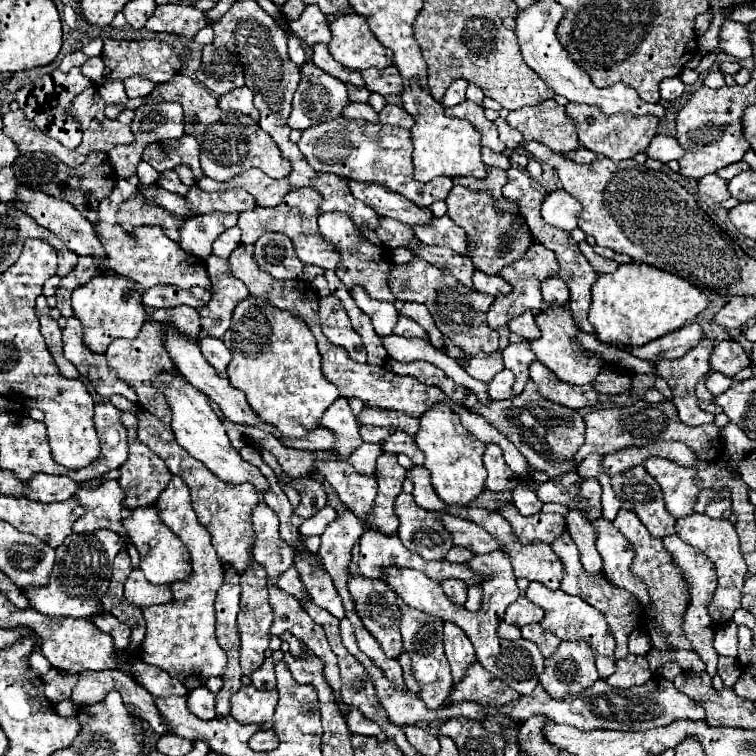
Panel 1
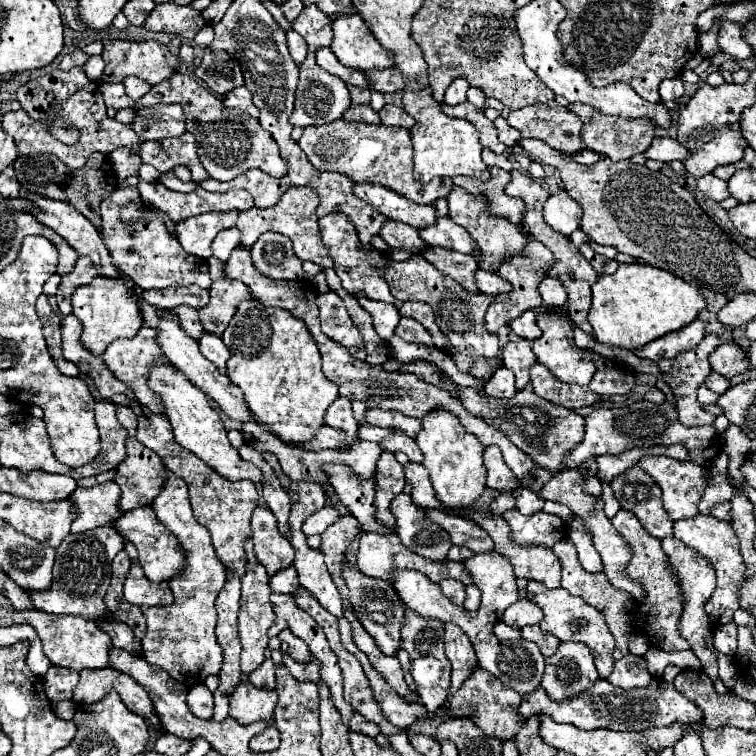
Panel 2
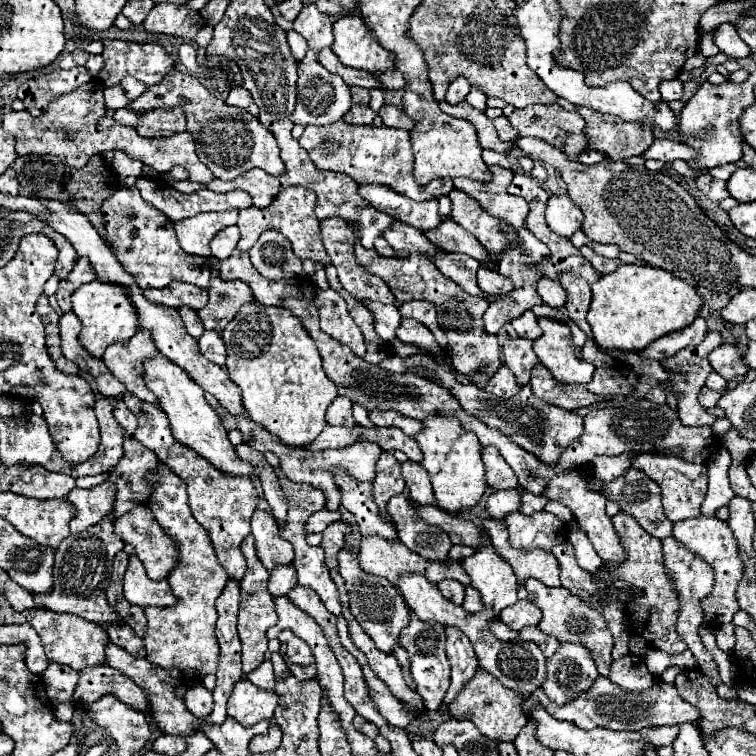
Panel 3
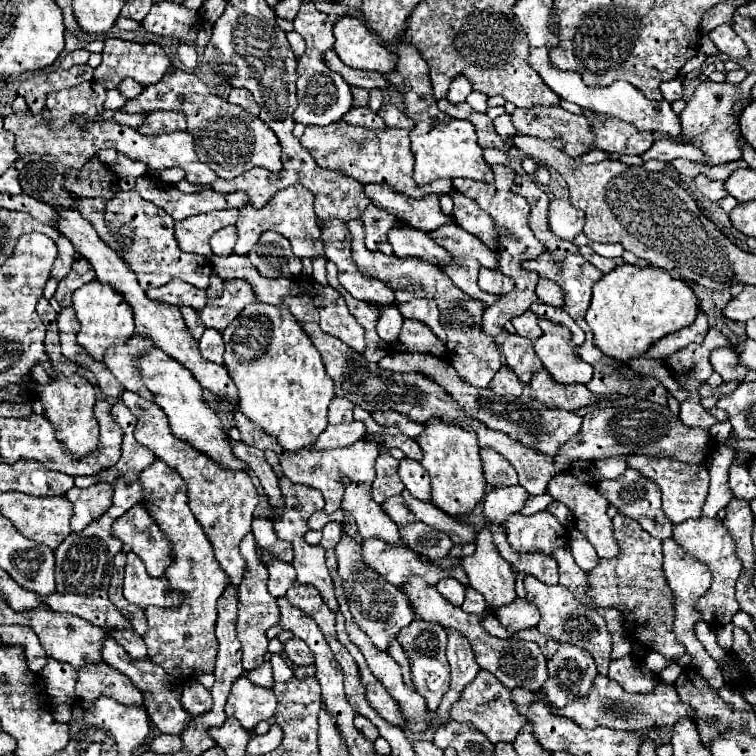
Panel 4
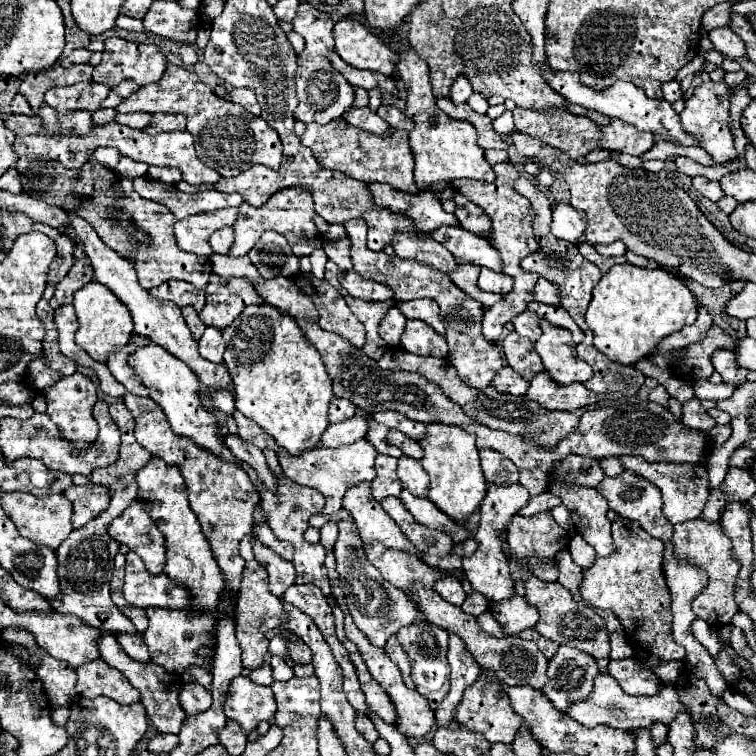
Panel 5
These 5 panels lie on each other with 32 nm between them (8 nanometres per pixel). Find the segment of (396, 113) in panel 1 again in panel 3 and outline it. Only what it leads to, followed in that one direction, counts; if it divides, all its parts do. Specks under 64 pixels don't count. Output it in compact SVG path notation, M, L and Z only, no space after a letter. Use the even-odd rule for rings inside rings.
M384 104L378 114L380 114L384 126L394 126L394 128L404 128L404 130L414 128L414 120L410 116L406 116L404 110L400 110L400 108L392 106L392 104Z

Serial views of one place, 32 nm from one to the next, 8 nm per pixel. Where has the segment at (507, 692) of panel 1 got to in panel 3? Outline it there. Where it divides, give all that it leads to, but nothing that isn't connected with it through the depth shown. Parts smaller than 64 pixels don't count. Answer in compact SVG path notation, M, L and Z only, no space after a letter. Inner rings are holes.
M478 668L476 676L468 680L468 684L464 684L464 688L456 696L456 700L452 700L448 710L452 718L474 722L476 728L484 736L488 736L490 740L498 740L498 742L512 742L528 720L520 710L520 696L514 690L504 688L500 680L496 680L492 674L484 672L482 668Z

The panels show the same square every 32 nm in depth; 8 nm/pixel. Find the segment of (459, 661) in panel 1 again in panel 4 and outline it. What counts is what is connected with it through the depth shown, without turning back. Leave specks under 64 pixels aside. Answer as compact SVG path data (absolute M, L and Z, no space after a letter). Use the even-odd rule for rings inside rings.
M448 628L446 632L448 632L446 656L448 656L450 668L452 668L452 682L450 682L450 690L444 694L442 704L436 712L444 720L450 716L450 706L460 698L460 692L464 690L464 686L470 684L480 670L468 640L464 636L460 636L460 632L456 632L456 630Z

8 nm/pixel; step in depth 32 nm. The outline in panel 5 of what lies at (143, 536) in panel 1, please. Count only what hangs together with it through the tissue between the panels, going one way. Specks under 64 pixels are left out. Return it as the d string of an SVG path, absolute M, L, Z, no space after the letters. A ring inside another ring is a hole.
M134 502L122 512L122 516L114 518L108 534L114 540L120 540L120 544L126 544L130 550L134 550L150 574L160 574L164 570L166 548L162 534L140 502Z

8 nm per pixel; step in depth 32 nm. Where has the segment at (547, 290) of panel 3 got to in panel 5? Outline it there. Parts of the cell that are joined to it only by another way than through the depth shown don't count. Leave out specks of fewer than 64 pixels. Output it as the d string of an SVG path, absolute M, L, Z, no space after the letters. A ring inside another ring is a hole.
M540 278L536 288L534 288L534 298L542 304L552 304L552 306L558 306L560 304L560 298L558 298L558 288L548 282L546 278Z

